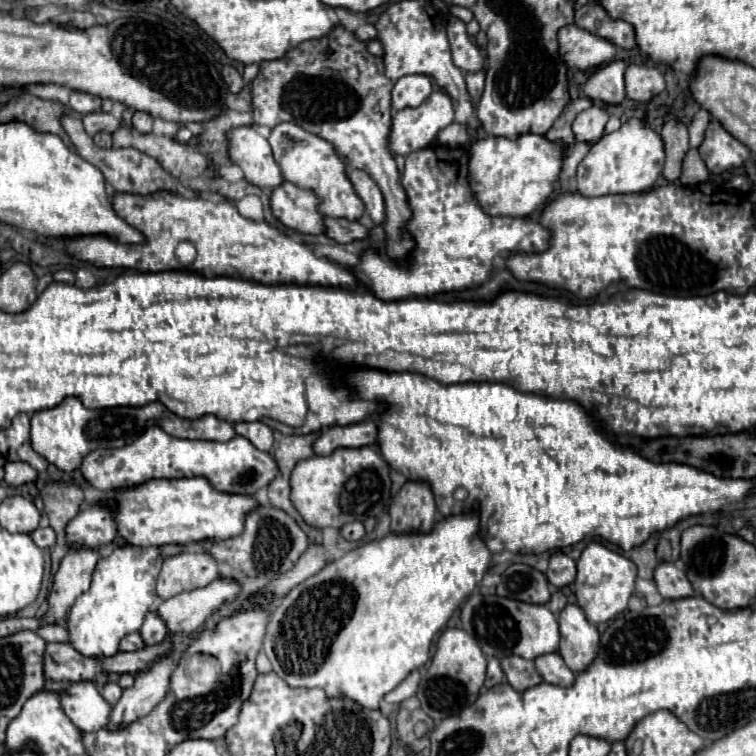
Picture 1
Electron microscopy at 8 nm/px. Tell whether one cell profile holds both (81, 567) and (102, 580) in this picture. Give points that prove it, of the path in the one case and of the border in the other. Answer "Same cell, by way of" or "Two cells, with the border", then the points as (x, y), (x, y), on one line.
Two cells, with the border (65, 624), (69, 610), (77, 601), (77, 598), (79, 598), (81, 594), (85, 594), (85, 592), (89, 591), (97, 562), (103, 557), (104, 554)

